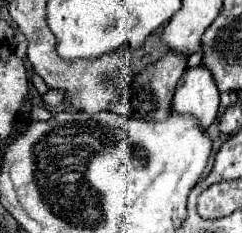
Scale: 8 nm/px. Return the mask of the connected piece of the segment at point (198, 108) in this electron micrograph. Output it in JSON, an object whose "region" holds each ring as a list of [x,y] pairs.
{"region":[[[203,66],[185,70],[175,88],[171,112],[195,116],[201,130],[207,130],[217,120],[219,90]]]}

